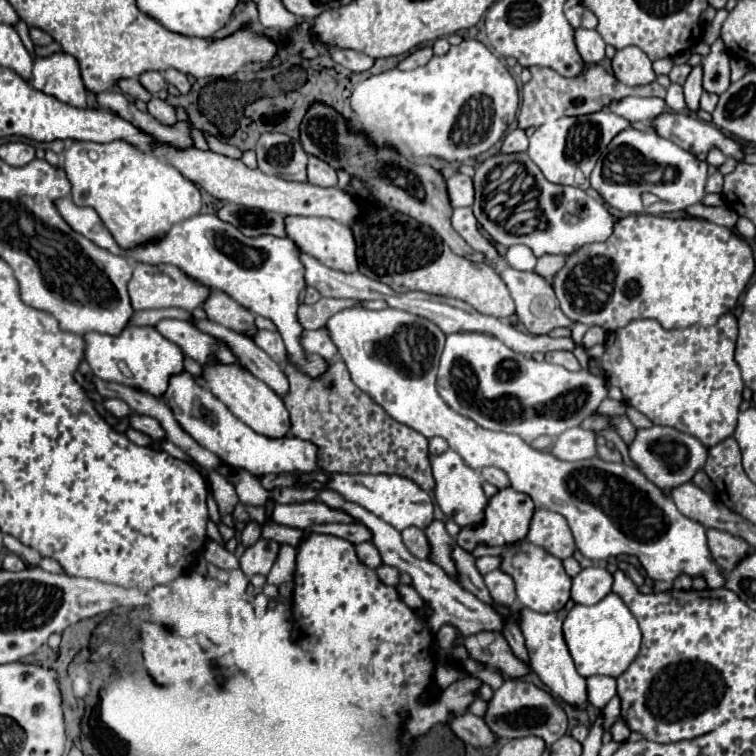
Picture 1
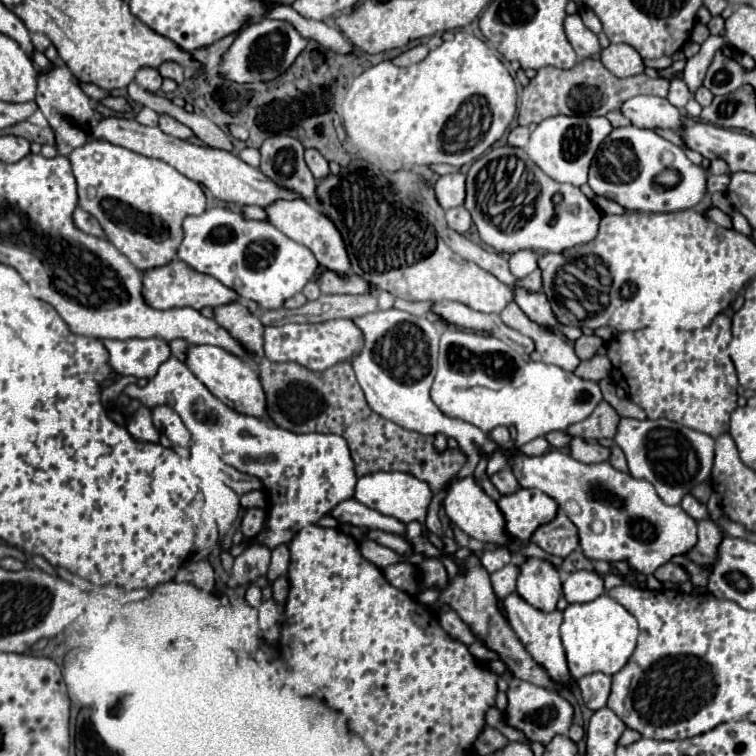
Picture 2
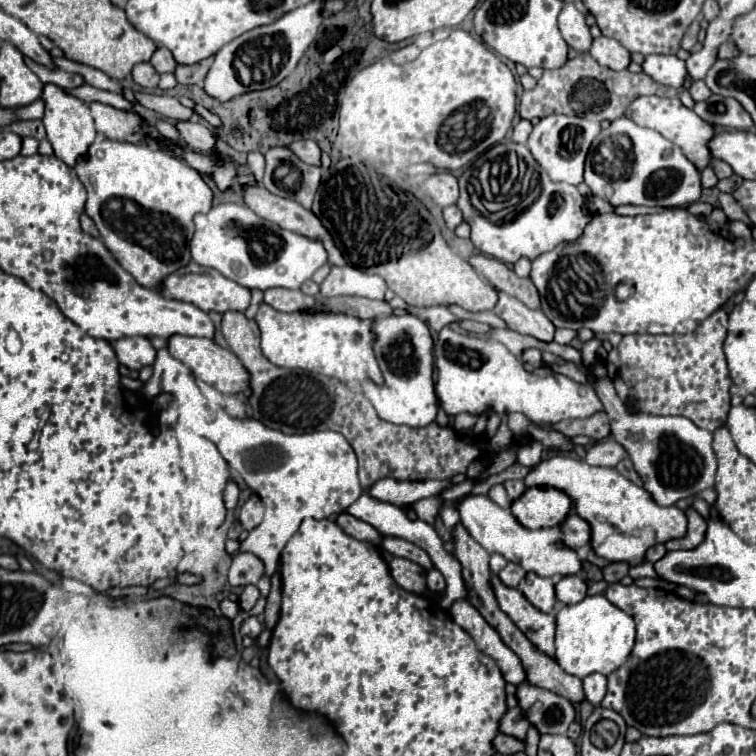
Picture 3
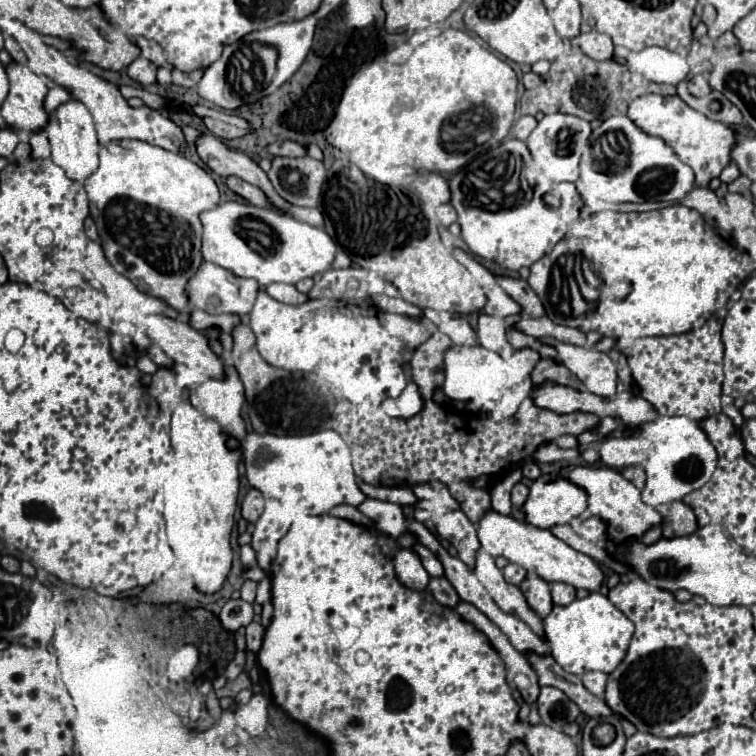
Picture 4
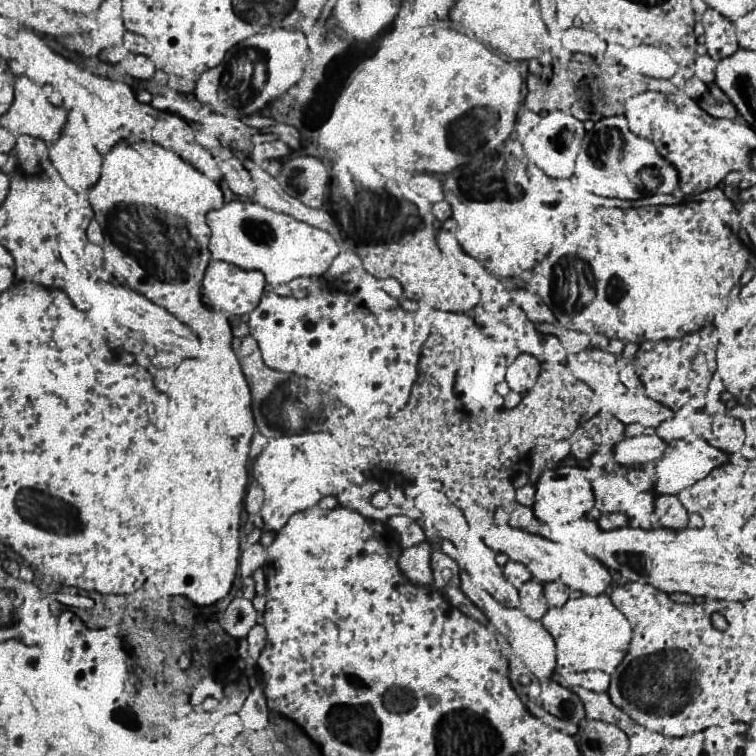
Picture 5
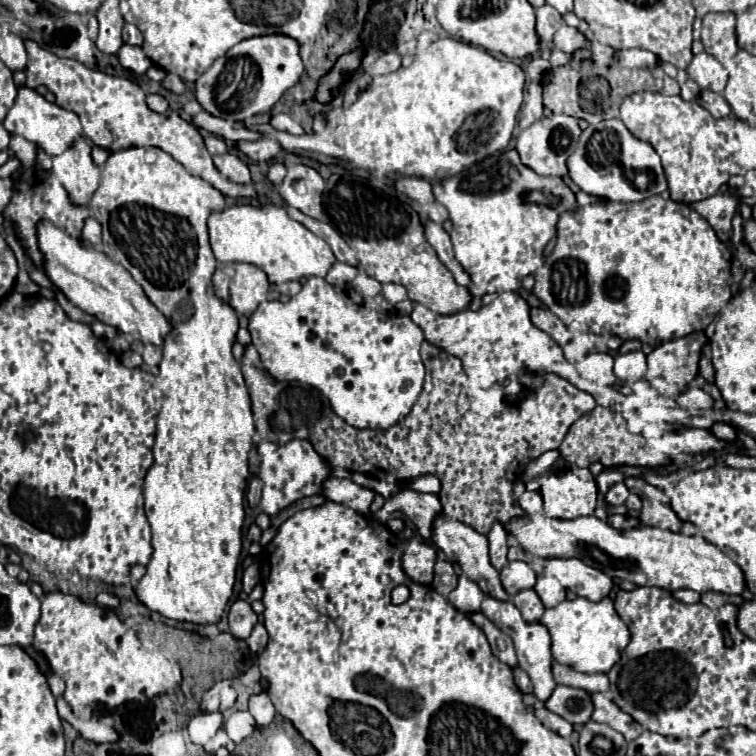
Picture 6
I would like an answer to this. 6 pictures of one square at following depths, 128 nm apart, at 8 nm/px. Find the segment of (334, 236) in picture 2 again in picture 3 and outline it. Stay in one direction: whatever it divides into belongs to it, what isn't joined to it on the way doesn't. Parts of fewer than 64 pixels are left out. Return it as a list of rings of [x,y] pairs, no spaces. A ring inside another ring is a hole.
[[[256,186],[256,188],[244,188],[242,190],[242,196],[244,196],[244,202],[248,204],[248,208],[252,208],[260,218],[264,220],[270,220],[274,224],[278,224],[280,228],[284,230],[290,230],[290,232],[296,232],[304,238],[310,238],[310,240],[316,240],[324,246],[324,250],[328,252],[328,262],[332,266],[346,266],[346,260],[342,258],[340,250],[336,248],[330,232],[322,226],[322,222],[318,220],[318,216],[312,212],[312,210],[306,210],[302,204],[296,204],[296,200],[288,200],[288,198],[280,198],[280,196],[272,196],[272,192],[268,192],[266,188],[262,186]]]

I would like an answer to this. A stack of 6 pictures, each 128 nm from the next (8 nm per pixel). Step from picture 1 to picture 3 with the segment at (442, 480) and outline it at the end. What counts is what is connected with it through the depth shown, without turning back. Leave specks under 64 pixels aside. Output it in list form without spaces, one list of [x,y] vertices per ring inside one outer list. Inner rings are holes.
[[[466,494],[462,496],[454,508],[460,512],[460,522],[468,530],[468,534],[490,554],[498,552],[506,560],[520,564],[528,572],[536,572],[540,576],[554,576],[554,574],[578,574],[582,568],[582,562],[578,560],[576,550],[564,548],[560,540],[560,530],[558,528],[540,528],[540,530],[530,530],[518,524],[518,520],[512,516],[512,512],[500,508],[494,504],[488,496],[474,496]]]

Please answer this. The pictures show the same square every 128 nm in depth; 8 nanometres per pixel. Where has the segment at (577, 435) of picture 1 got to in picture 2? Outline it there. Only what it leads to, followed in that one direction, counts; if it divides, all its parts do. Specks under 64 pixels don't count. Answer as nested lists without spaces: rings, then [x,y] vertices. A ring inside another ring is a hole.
[[[570,436],[568,450],[570,450],[570,456],[574,460],[586,462],[586,464],[604,462],[604,460],[608,460],[608,454],[610,454],[608,448],[604,448],[600,444],[590,444],[584,438],[580,438],[580,436]]]

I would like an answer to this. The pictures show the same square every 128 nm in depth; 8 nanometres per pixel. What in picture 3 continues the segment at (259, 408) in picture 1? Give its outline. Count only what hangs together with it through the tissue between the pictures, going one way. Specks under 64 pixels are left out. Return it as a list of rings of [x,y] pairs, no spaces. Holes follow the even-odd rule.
[[[172,336],[168,342],[168,352],[174,358],[178,358],[180,362],[184,362],[194,372],[194,376],[198,376],[202,382],[210,384],[220,394],[244,394],[246,398],[252,394],[248,370],[240,364],[240,360],[236,358],[236,354],[232,350],[218,346],[214,340],[190,338],[190,336]]]

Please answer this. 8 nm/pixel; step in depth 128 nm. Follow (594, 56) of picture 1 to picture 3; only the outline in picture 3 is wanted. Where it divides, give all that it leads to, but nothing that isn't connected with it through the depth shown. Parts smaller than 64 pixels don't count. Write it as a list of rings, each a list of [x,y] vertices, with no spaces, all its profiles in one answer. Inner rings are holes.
[[[566,2],[560,16],[558,16],[558,26],[560,32],[566,40],[566,44],[574,50],[574,52],[588,52],[592,46],[592,36],[590,36],[590,28],[584,20],[584,14],[572,4]]]

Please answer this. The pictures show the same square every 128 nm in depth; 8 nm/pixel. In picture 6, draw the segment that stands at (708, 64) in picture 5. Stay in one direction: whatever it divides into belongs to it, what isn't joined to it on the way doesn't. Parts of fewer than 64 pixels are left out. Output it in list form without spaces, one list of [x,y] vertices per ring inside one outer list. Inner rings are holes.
[[[706,52],[696,54],[692,58],[692,64],[688,66],[688,74],[702,90],[714,90],[714,92],[722,92],[728,80],[724,66]]]

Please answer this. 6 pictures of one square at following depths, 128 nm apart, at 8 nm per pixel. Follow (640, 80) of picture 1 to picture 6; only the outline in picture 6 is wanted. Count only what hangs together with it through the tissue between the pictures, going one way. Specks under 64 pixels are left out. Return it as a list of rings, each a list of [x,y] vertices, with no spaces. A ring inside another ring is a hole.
[[[562,24],[558,28],[552,44],[554,44],[554,48],[558,46],[558,50],[562,50],[562,52],[576,52],[576,50],[590,46],[590,42],[584,38],[582,32],[578,32],[576,28],[570,28],[566,24]]]

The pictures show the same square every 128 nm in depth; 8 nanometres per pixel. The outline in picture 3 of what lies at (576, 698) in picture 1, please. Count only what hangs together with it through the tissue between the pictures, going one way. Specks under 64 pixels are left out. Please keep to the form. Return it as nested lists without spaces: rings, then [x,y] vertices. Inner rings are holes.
[[[492,576],[492,588],[496,592],[496,600],[500,608],[510,616],[510,620],[522,630],[522,634],[546,656],[554,658],[554,632],[556,632],[556,616],[540,612],[534,608],[520,590],[506,588],[500,584],[498,576]]]

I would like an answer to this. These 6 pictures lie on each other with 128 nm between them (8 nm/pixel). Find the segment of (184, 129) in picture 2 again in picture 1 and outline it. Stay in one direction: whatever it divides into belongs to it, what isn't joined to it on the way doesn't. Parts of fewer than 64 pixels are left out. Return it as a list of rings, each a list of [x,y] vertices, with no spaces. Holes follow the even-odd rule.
[[[156,96],[148,102],[148,112],[150,112],[156,120],[160,120],[162,124],[174,124],[174,122],[176,122],[176,112],[174,112],[174,108],[172,108],[170,104],[166,104],[164,100],[156,98]]]

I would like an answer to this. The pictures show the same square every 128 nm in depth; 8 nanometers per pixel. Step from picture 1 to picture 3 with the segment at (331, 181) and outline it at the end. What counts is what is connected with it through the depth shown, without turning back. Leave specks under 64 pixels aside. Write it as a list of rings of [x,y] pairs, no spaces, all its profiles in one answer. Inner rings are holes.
[[[298,140],[298,142],[292,142],[290,148],[306,164],[310,164],[310,166],[320,166],[322,164],[320,162],[320,148],[314,140]]]

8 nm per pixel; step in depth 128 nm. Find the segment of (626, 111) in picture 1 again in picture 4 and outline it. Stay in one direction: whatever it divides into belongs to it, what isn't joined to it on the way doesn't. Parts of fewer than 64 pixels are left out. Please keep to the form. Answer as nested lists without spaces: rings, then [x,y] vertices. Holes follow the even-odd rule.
[[[646,94],[632,100],[628,108],[628,118],[652,136],[660,136],[684,164],[688,164],[696,174],[696,186],[708,186],[712,178],[718,178],[722,168],[730,164],[730,148],[734,144],[734,132],[720,122],[706,118],[704,114],[688,108],[680,96],[658,96]]]

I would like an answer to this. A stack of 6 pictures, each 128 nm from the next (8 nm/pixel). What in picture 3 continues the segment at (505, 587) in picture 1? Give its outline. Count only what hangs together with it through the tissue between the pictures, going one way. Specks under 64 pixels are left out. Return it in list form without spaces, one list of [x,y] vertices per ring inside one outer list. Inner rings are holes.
[[[508,562],[508,566],[506,566],[504,570],[498,572],[498,578],[502,580],[504,586],[516,588],[518,582],[524,578],[524,574],[526,574],[526,570],[524,570],[520,564],[516,564],[516,562]]]

